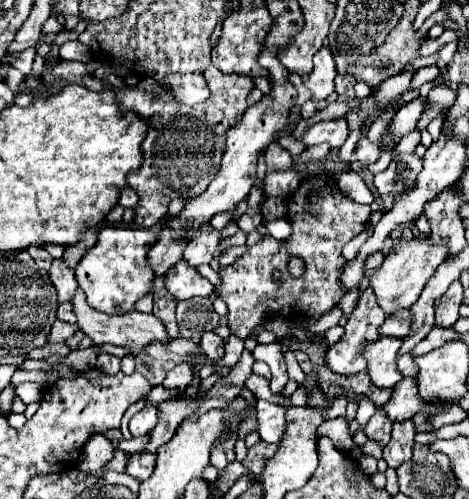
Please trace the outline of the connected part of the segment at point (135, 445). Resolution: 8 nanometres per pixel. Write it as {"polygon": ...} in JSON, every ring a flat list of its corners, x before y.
{"polygon":[[149,434,145,436,139,436,139,438,131,438,131,440,121,440,121,450,125,450,127,454,135,454,139,450,143,450,143,446,147,446,149,442]]}

